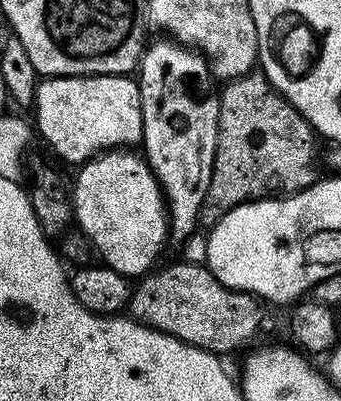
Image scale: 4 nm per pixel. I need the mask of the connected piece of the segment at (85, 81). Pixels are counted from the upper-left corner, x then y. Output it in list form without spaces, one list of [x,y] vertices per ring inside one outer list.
[[[92,74],[86,78],[47,76],[35,92],[34,125],[59,158],[82,164],[116,148],[131,148],[143,141],[143,113],[139,84],[125,74]]]

